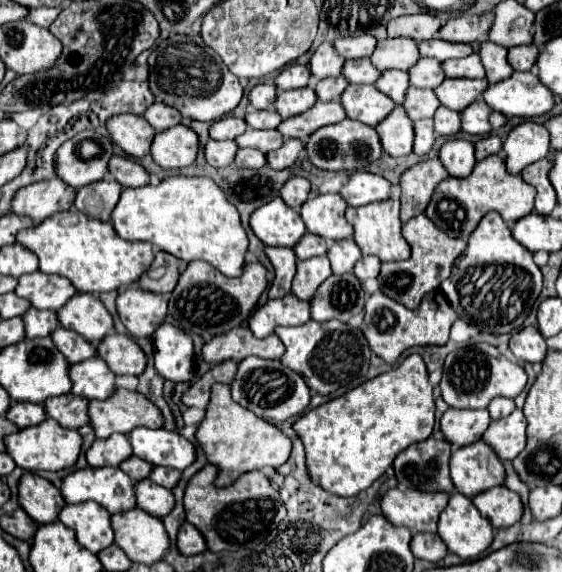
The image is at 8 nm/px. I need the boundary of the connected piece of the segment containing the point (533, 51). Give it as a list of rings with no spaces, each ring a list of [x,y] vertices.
[[[529,44],[529,46],[521,46],[521,48],[511,48],[509,50],[509,64],[513,70],[531,70],[535,66],[535,60],[539,56],[539,48]]]

